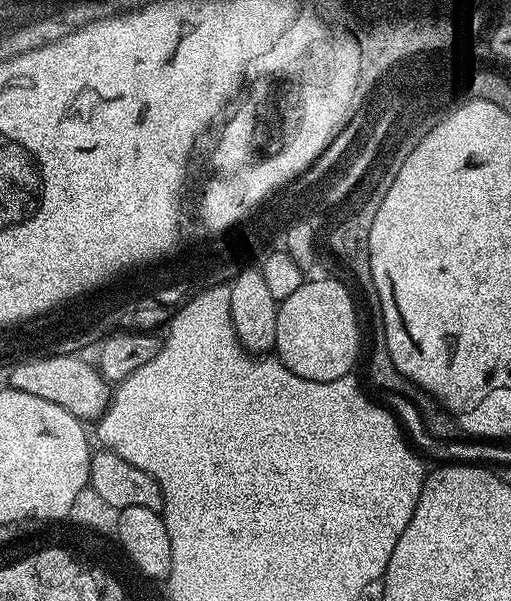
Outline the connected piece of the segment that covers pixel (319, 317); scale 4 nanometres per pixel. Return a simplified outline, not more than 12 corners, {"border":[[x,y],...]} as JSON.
{"border":[[305,279],[279,301],[275,355],[334,382],[360,356],[342,281]]}

